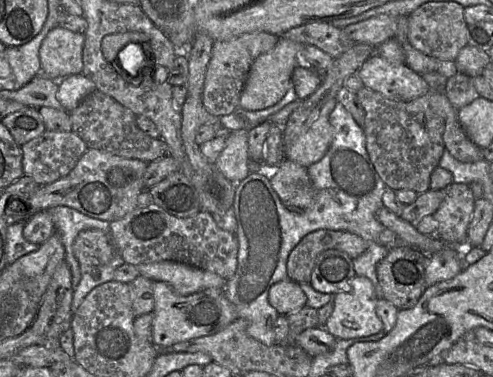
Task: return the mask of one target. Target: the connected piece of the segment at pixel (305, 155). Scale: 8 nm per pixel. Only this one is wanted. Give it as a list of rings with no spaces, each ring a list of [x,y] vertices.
[[[330,99],[321,108],[319,117],[287,148],[287,159],[305,168],[323,158],[333,140],[329,116],[337,101]]]

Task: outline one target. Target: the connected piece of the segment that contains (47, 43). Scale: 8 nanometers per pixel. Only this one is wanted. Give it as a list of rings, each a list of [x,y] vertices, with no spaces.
[[[61,26],[51,29],[39,50],[41,74],[59,81],[81,73],[84,40],[84,33],[72,32]]]

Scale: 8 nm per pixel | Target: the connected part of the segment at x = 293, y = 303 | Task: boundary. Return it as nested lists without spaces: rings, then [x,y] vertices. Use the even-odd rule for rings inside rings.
[[[286,279],[270,288],[268,300],[280,315],[288,315],[306,306],[307,296],[299,283]]]

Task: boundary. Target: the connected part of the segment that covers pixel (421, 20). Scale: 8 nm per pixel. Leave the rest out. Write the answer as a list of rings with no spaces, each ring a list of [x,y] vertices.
[[[453,1],[428,2],[409,15],[408,41],[416,50],[440,59],[454,61],[462,48],[468,45],[468,25],[464,20],[464,7]]]

